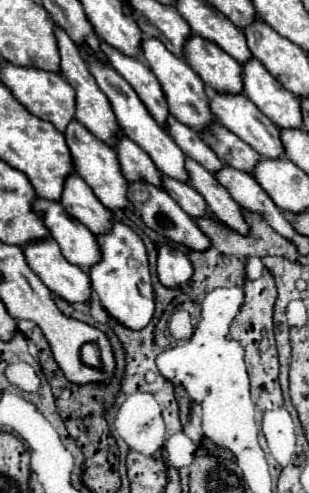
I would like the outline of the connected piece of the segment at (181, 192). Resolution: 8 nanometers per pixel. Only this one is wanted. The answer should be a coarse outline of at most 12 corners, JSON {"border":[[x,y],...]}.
{"border":[[164,177],[164,189],[190,217],[210,217],[204,197]]}

